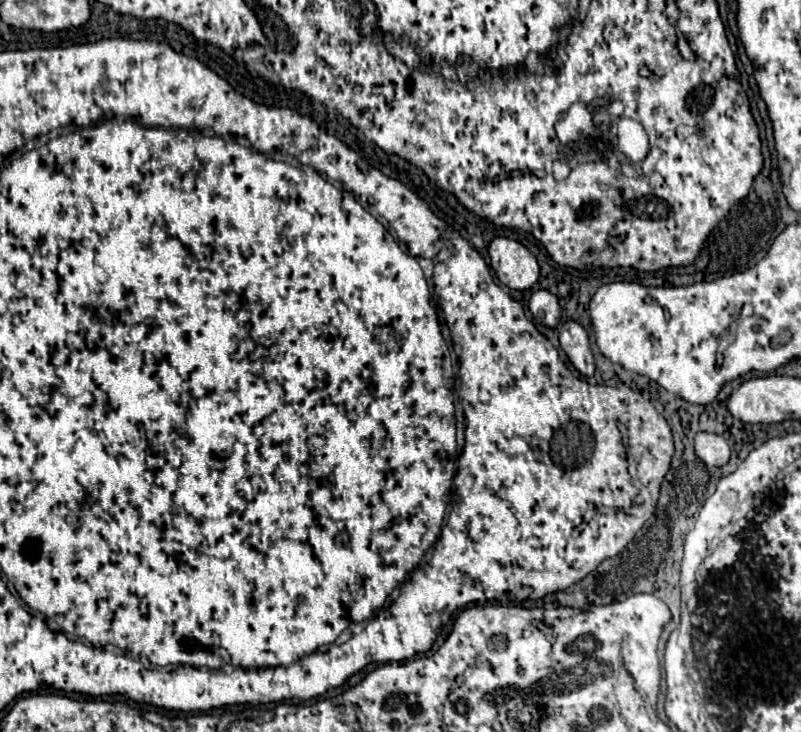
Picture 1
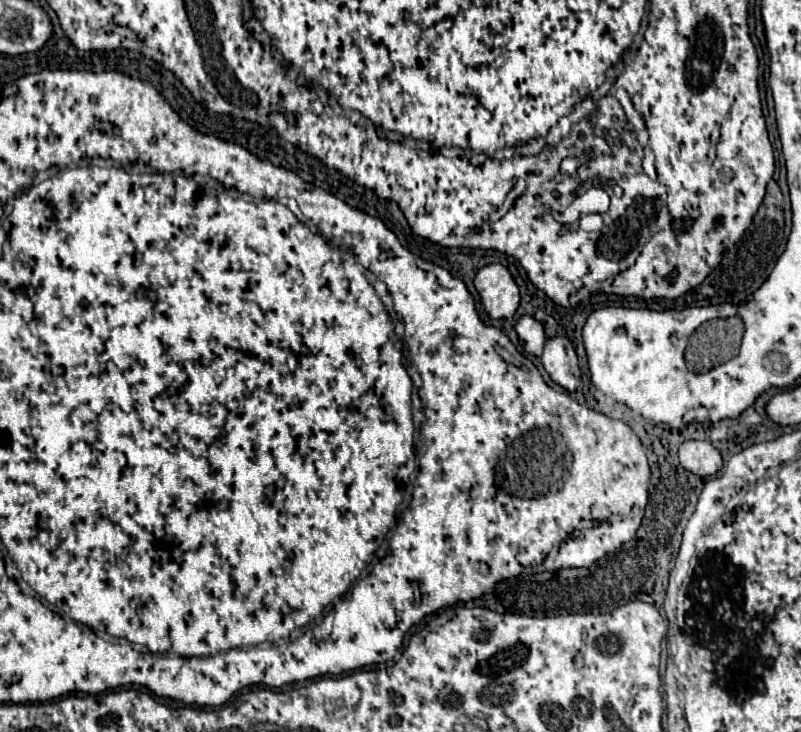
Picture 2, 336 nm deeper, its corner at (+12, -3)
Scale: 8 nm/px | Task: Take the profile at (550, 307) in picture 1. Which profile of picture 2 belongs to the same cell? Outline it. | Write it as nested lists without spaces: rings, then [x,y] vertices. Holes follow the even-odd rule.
[[[523,315],[523,317],[517,321],[515,331],[517,331],[517,337],[519,337],[521,347],[523,347],[529,355],[539,357],[541,351],[543,351],[543,345],[545,345],[543,325],[541,325],[539,321],[535,321],[533,317]]]

